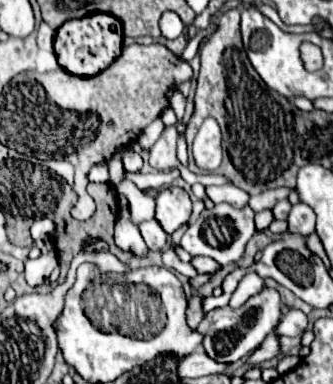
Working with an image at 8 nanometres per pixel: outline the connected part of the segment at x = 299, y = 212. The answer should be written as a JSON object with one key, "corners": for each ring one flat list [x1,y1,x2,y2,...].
{"corners":[[299,201,289,211,287,223,289,223,289,231,299,233,303,237,309,237,315,231,315,213,313,213,313,209,309,205,305,205,305,203]]}

